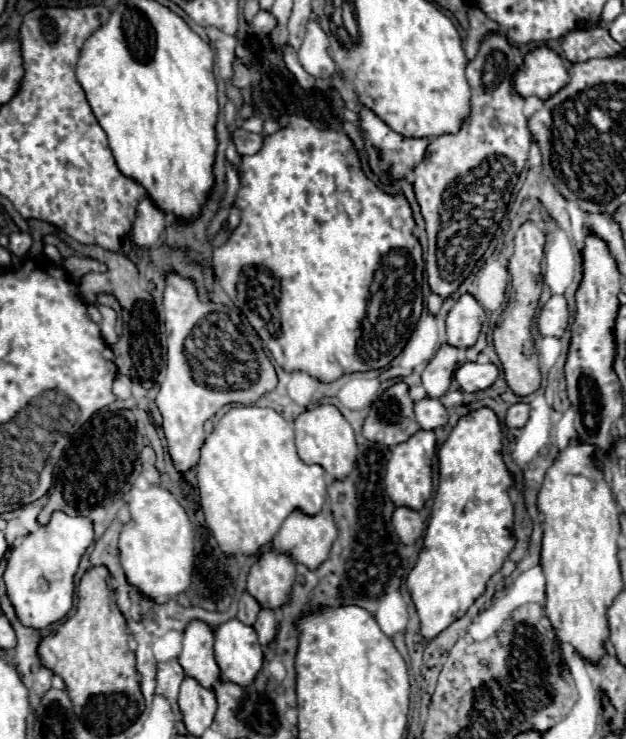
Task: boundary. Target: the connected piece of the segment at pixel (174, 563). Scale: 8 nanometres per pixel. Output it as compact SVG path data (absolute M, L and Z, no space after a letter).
M150 486L148 490L132 488L128 506L132 520L120 534L120 564L128 584L154 604L164 604L190 586L194 568L194 528L180 502L160 486Z

